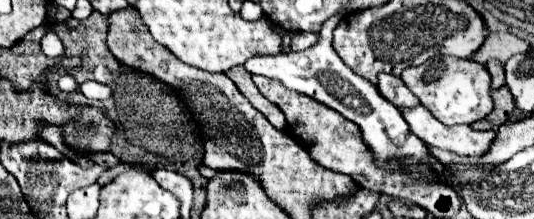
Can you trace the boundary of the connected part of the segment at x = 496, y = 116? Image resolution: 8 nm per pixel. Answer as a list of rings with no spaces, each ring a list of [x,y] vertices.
[[[506,85],[500,89],[494,89],[492,99],[494,99],[494,111],[486,119],[490,119],[494,127],[500,127],[508,119],[512,119],[514,109],[516,109],[516,101],[514,101],[514,97]]]

